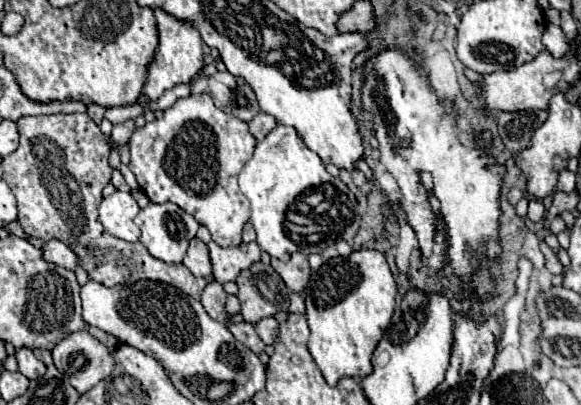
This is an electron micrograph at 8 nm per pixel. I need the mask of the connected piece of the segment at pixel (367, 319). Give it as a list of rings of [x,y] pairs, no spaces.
[[[361,249],[353,251],[349,257],[335,257],[323,263],[321,269],[311,273],[311,281],[305,287],[305,305],[307,305],[307,323],[309,323],[309,351],[321,369],[325,381],[335,387],[339,379],[343,377],[355,377],[363,379],[367,377],[371,367],[371,355],[377,347],[377,343],[383,337],[383,331],[391,323],[391,315],[395,309],[395,297],[397,297],[397,285],[391,275],[391,269],[387,265],[387,259],[383,253],[373,249]]]

